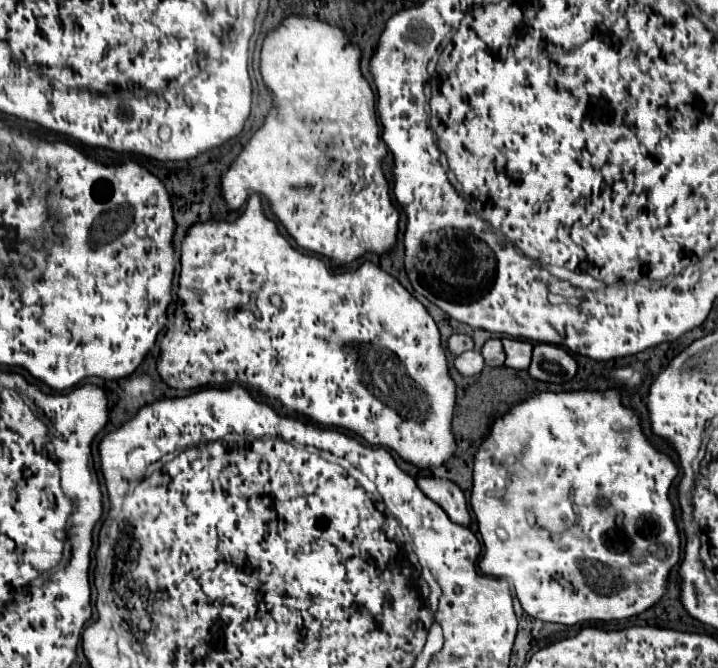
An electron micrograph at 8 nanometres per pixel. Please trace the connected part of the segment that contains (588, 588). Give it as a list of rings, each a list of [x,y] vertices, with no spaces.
[[[608,389],[608,391],[604,391],[604,393],[598,393],[598,391],[572,391],[572,393],[540,393],[540,395],[534,395],[534,397],[526,399],[524,403],[512,407],[502,419],[498,419],[498,421],[492,425],[490,437],[480,445],[480,451],[476,453],[476,461],[474,461],[474,487],[472,487],[472,501],[470,501],[470,505],[472,505],[474,513],[476,513],[476,519],[478,519],[478,527],[480,527],[480,535],[482,535],[482,544],[484,547],[484,554],[482,555],[482,559],[480,559],[480,571],[486,573],[486,575],[494,575],[494,577],[506,577],[506,579],[516,587],[516,595],[518,595],[518,599],[520,599],[520,603],[522,603],[522,609],[524,609],[528,615],[532,615],[532,617],[536,617],[536,619],[540,619],[540,621],[552,621],[552,623],[574,625],[574,623],[588,623],[588,621],[614,621],[614,619],[626,619],[626,617],[638,615],[638,613],[646,611],[648,607],[652,607],[652,605],[664,595],[668,573],[670,573],[670,569],[680,561],[680,537],[678,537],[678,527],[676,527],[676,521],[674,521],[674,507],[672,507],[672,503],[670,503],[670,499],[668,499],[668,489],[670,489],[670,485],[672,485],[676,473],[678,473],[678,469],[676,469],[674,461],[672,461],[668,455],[656,451],[656,449],[648,443],[646,435],[640,431],[638,415],[636,415],[632,409],[628,409],[628,407],[624,407],[624,405],[620,403],[618,391]]]

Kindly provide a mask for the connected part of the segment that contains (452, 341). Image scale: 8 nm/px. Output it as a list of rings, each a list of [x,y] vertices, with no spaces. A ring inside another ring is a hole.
[[[452,335],[450,339],[448,339],[448,347],[450,347],[450,351],[454,353],[454,355],[460,355],[460,353],[464,353],[464,351],[470,351],[470,349],[474,349],[474,339],[470,337],[470,335]]]

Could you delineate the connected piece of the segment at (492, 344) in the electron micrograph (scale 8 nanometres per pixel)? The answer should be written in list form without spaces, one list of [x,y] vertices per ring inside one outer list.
[[[500,339],[486,341],[482,347],[482,355],[484,355],[484,361],[488,367],[502,367],[506,361],[506,353],[504,353]]]

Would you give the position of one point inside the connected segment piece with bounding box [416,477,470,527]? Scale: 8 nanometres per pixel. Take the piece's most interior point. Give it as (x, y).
(447, 494)

